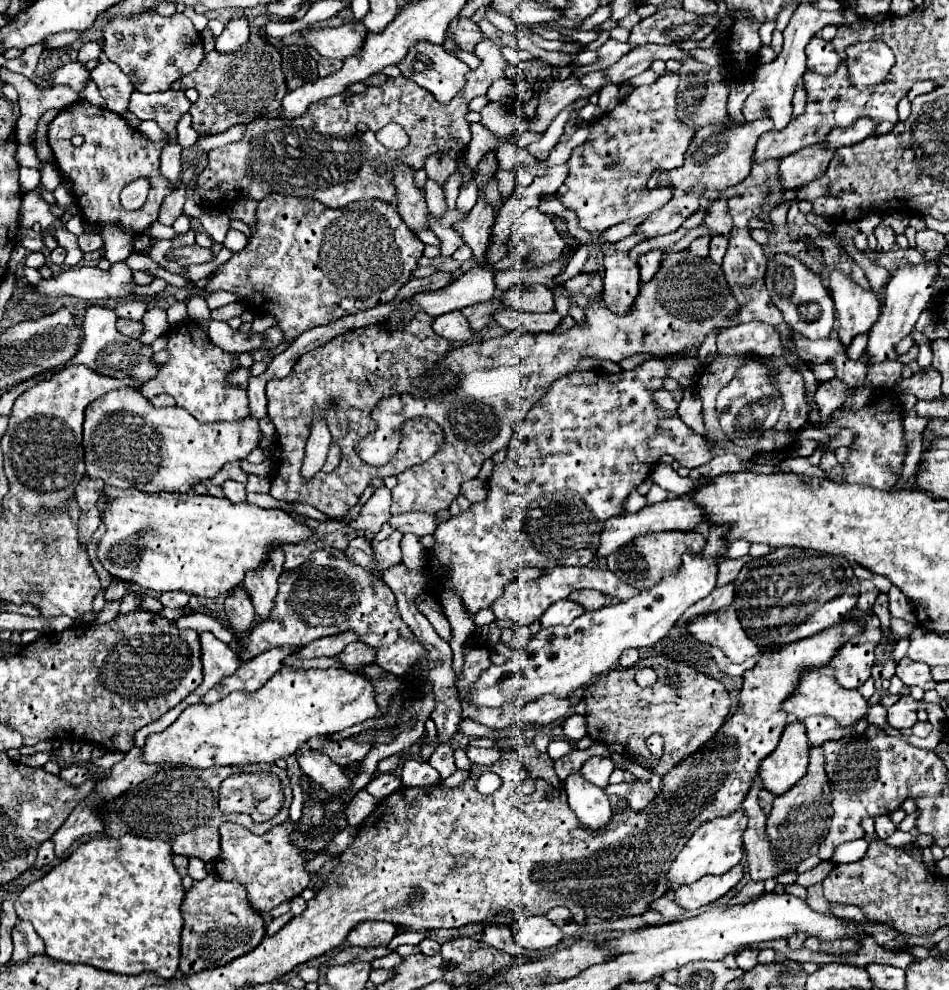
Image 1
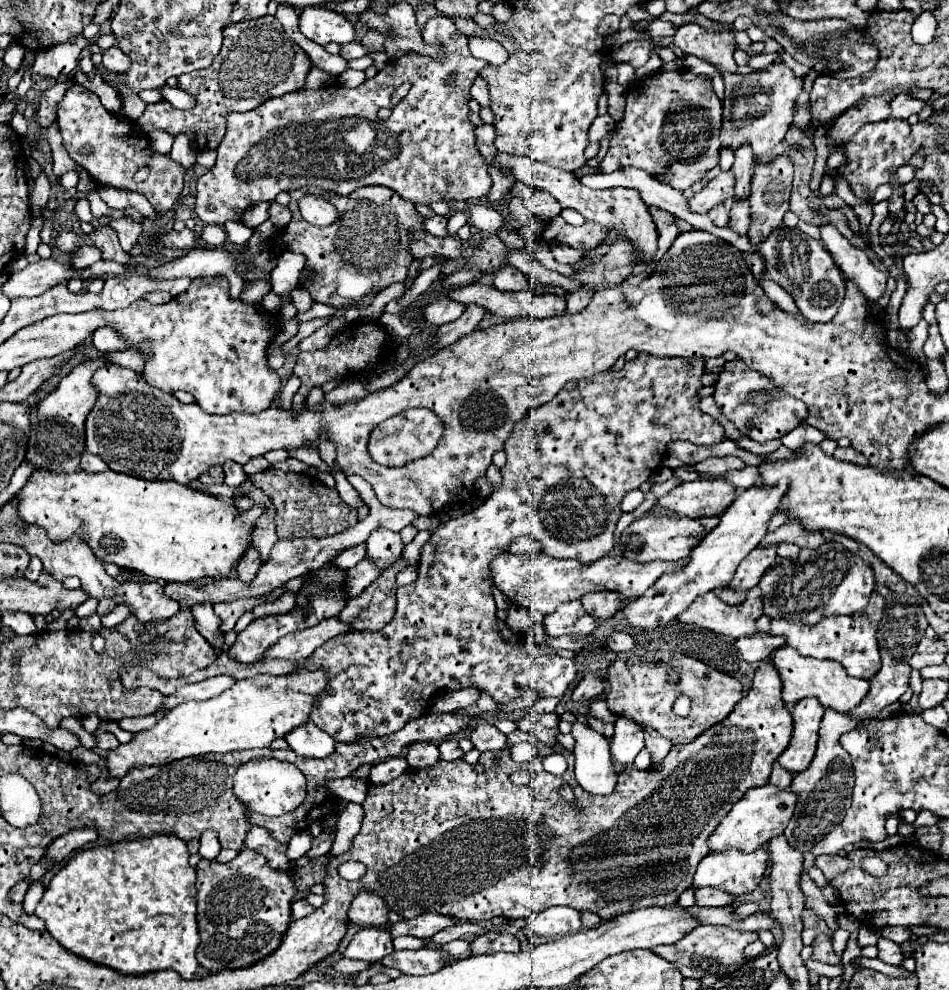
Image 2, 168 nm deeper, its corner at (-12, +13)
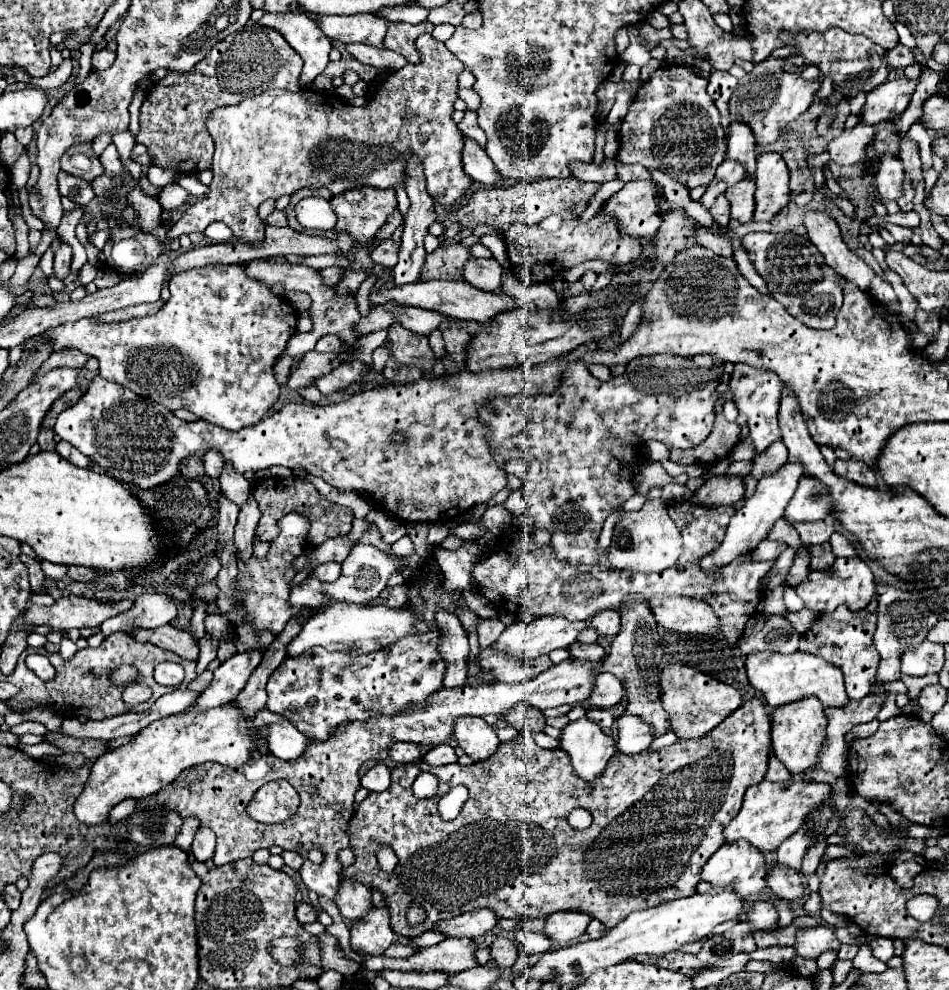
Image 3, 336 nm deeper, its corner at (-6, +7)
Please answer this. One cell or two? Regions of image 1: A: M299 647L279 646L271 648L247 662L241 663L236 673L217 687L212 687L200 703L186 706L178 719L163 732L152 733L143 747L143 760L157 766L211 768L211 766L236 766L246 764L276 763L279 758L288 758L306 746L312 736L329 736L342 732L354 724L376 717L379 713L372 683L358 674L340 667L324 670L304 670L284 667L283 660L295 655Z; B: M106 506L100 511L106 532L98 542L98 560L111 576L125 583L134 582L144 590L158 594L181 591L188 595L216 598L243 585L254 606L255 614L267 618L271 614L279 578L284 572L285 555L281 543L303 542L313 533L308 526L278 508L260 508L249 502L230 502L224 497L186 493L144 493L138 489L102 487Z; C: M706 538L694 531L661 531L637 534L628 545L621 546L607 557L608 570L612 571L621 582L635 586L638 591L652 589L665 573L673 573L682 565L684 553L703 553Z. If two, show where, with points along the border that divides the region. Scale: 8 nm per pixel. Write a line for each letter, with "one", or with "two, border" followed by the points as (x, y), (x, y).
A: two, border (282, 665), (254, 690), (235, 690), (228, 692), (214, 703), (200, 703)
B: two, border (279, 547), (275, 547), (257, 568), (248, 571), (244, 575), (243, 584)
C: one

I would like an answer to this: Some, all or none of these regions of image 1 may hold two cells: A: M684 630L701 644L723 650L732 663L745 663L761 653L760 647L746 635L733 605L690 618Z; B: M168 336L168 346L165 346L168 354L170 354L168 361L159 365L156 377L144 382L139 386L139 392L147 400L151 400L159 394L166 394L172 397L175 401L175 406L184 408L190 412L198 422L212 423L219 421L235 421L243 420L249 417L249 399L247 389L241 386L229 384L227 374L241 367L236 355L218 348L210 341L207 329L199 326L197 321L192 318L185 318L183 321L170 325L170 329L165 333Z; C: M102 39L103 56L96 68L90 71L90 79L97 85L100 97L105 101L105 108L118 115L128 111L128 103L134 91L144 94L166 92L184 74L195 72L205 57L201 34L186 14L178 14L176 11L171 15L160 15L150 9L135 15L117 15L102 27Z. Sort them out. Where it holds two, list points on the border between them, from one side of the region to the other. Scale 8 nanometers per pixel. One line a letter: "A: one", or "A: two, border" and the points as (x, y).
A: one
B: one
C: two, border (103, 56), (121, 70), (131, 81), (135, 90)

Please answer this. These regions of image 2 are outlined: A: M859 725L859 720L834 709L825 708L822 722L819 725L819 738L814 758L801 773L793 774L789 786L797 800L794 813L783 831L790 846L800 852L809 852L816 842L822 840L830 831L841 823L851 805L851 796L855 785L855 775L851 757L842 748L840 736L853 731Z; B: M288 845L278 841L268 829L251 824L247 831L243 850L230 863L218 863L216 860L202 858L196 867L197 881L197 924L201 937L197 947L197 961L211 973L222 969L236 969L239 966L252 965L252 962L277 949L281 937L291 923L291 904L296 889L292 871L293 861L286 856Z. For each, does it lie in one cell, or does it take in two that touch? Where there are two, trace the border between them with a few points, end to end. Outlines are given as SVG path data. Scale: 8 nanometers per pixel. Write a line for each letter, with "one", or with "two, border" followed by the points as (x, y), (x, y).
A: one
B: two, border (243, 850), (250, 849), (258, 852), (271, 868), (275, 868), (278, 871), (291, 872)

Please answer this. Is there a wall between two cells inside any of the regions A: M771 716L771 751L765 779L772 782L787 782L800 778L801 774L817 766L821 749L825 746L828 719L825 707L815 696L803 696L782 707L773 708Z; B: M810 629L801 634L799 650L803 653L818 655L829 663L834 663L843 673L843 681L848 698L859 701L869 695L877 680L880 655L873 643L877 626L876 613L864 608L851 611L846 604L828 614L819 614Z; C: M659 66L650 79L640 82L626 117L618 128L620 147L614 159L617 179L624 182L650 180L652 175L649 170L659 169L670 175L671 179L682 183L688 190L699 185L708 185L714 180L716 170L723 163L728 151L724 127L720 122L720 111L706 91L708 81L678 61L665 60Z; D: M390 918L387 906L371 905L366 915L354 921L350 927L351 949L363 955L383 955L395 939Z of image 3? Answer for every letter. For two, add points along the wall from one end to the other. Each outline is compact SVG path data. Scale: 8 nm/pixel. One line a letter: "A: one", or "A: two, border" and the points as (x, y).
A: two, border (772, 749), (778, 760), (794, 777)
B: one
C: two, border (616, 162), (619, 160), (627, 163), (638, 163), (649, 169)
D: one

